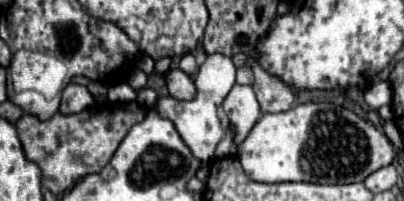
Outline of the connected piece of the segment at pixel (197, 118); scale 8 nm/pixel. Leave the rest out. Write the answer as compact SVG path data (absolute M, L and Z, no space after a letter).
M221 53L207 55L205 63L199 67L195 83L197 83L197 95L195 95L195 99L191 99L191 101L179 101L179 99L173 99L173 97L161 97L155 109L159 113L163 113L163 117L169 117L175 123L181 139L191 149L191 153L199 161L209 163L213 159L217 143L221 141L221 137L225 133L217 109L223 103L223 99L229 95L231 87L235 85L235 65L233 65L233 61L229 57L225 57L225 55L221 55Z

